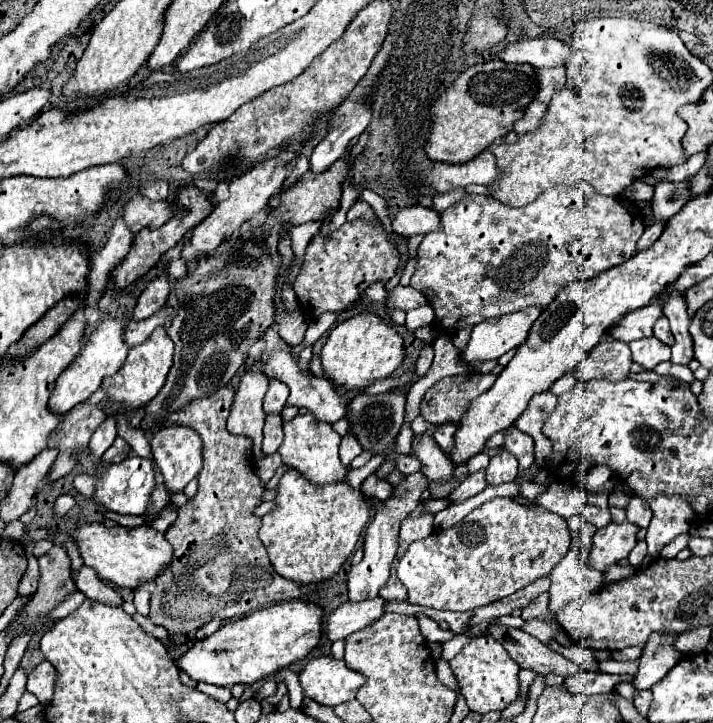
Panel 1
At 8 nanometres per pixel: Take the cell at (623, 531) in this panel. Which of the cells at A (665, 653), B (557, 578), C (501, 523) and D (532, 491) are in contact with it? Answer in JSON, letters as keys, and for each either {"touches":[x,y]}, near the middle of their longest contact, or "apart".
{"A":"apart","B":{"touches":[594,569]},"C":"apart","D":"apart"}

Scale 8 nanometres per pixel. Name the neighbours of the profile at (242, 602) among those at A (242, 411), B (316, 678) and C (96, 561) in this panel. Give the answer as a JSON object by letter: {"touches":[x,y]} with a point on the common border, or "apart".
{"A":{"touches":[238,432]},"B":"apart","C":{"touches":[172,558]}}

